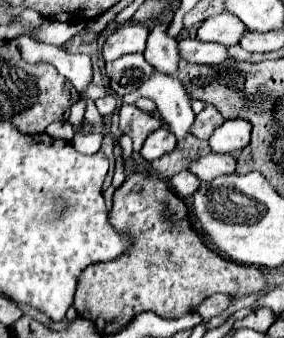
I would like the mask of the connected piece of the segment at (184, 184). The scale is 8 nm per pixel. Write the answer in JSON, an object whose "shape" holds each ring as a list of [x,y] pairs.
{"shape":[[[181,170],[173,178],[169,178],[169,188],[175,190],[181,198],[189,198],[193,194],[193,190],[197,190],[199,184],[201,184],[199,178],[195,174],[191,174],[189,170]]]}

